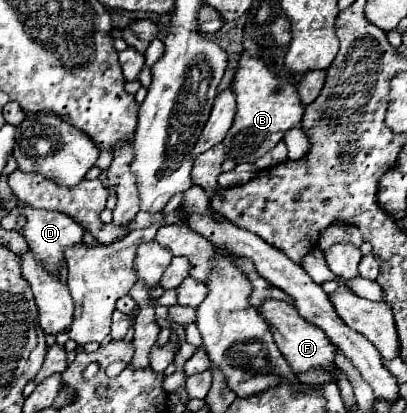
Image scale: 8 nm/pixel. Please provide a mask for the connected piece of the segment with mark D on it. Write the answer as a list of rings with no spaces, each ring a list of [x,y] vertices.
[[[26,207],[22,215],[28,221],[22,235],[28,241],[30,251],[50,275],[58,277],[60,265],[64,263],[64,251],[82,243],[84,229],[64,213]]]

